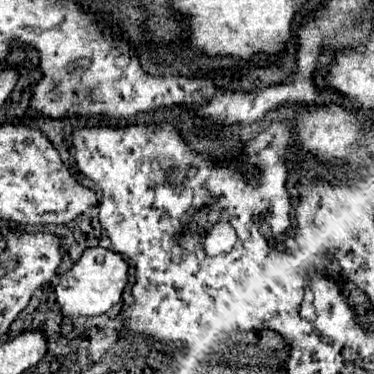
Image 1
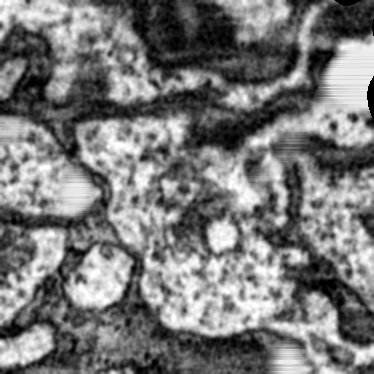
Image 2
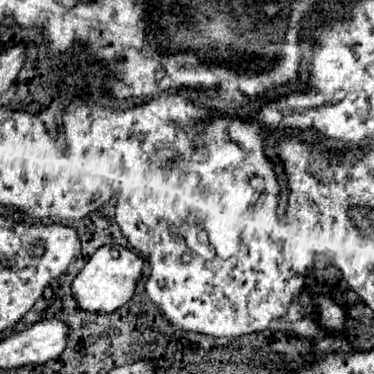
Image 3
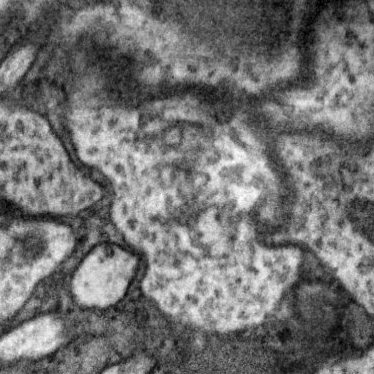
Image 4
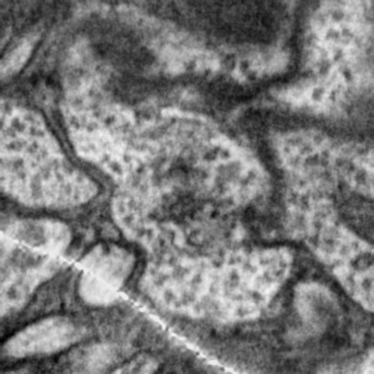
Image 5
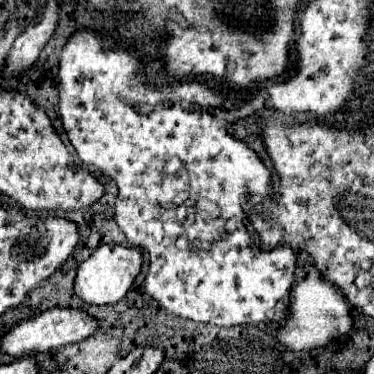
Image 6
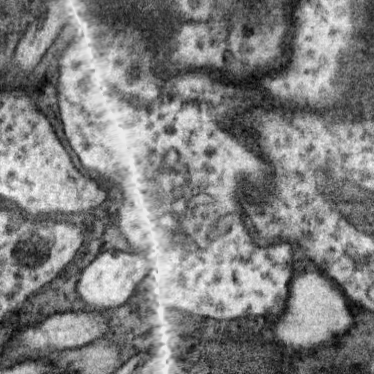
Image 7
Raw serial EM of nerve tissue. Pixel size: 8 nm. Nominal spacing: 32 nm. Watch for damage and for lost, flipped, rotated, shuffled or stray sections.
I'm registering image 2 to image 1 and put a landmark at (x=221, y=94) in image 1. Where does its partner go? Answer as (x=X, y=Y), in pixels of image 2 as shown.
(x=226, y=90)

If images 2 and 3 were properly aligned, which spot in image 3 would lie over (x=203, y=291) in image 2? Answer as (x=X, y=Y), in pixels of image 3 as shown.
(x=210, y=293)

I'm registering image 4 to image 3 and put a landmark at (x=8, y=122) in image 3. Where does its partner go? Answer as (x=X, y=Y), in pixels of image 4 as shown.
(x=15, y=123)

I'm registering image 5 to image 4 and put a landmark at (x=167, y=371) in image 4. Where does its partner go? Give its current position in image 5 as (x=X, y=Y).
(x=171, y=373)

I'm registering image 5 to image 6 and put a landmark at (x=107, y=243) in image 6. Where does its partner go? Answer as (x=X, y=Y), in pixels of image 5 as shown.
(x=103, y=241)

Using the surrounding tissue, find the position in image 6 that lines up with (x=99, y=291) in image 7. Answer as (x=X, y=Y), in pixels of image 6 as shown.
(x=98, y=285)

